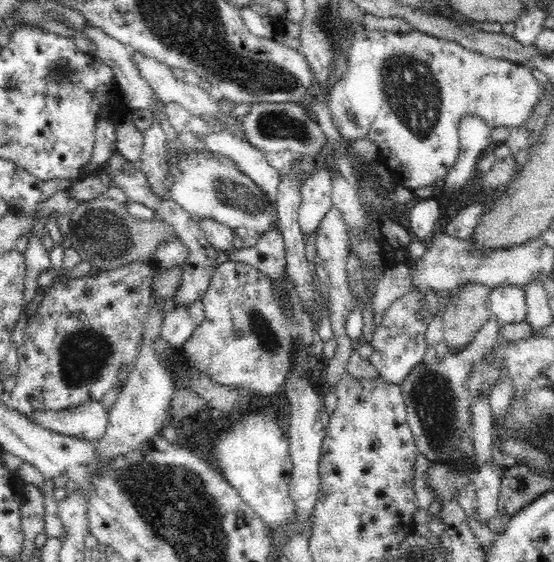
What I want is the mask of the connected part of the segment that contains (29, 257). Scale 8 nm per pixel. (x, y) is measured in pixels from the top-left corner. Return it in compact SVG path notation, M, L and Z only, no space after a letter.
M33 231L29 237L27 249L24 252L24 264L26 264L26 273L22 296L24 296L24 306L28 306L39 289L37 277L40 272L51 266L49 252L42 242L37 239Z

